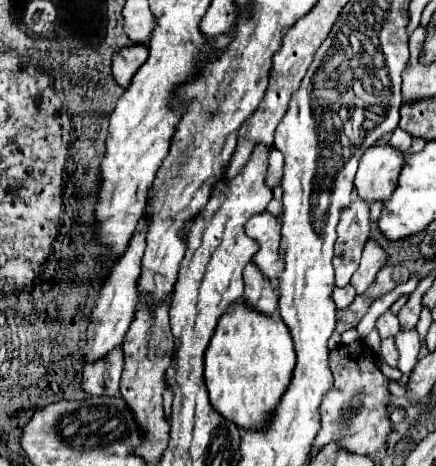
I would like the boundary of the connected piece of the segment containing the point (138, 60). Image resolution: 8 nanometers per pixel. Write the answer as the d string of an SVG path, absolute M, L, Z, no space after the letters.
M129 44L127 48L119 50L115 56L113 56L113 64L111 64L111 70L113 70L113 76L115 80L127 88L135 76L135 72L147 62L147 46L133 46Z

